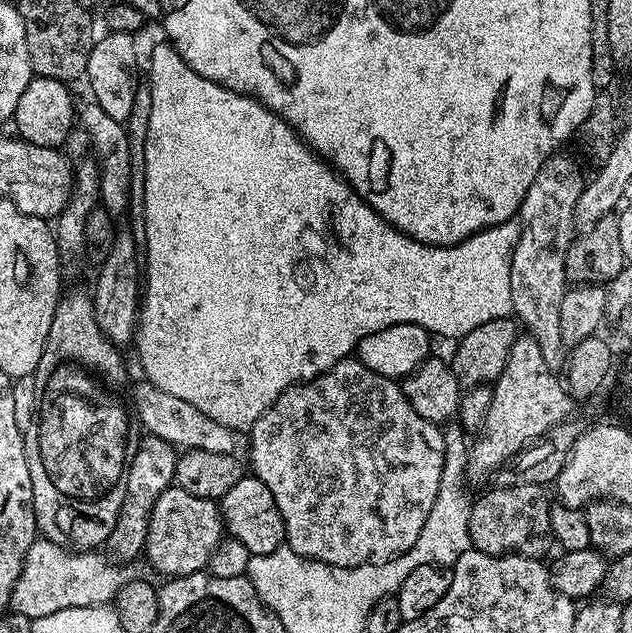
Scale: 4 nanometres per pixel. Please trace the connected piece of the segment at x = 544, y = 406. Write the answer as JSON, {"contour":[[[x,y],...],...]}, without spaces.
{"contour":[[[527,333],[518,334],[515,345],[511,345],[511,353],[507,353],[507,365],[503,365],[503,373],[492,384],[493,396],[491,409],[487,409],[487,417],[483,421],[480,431],[476,432],[469,448],[469,460],[465,469],[466,480],[470,484],[481,483],[485,478],[496,476],[498,469],[506,461],[521,454],[526,447],[537,442],[538,439],[549,434],[555,427],[570,418],[575,406],[575,400],[569,394],[566,384],[543,361],[543,352],[539,350],[539,341]]]}

